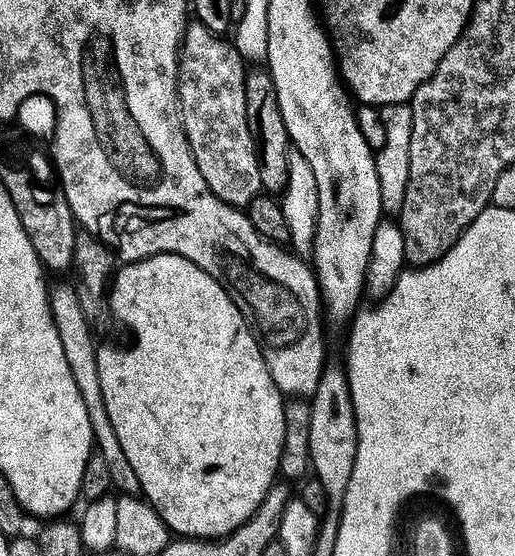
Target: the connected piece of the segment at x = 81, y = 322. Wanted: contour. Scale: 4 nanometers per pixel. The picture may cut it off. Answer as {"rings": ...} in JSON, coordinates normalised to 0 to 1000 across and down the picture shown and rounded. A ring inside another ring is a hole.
{"rings":[[[146,513],[99,516],[93,538],[105,568],[105,583],[113,590],[113,604],[120,604],[120,628],[128,631],[128,647],[136,655],[136,669],[151,691],[151,705],[159,705],[159,719],[167,719],[167,741],[175,748],[175,770],[183,790],[184,808],[214,835],[219,856],[219,876],[241,892],[272,888],[268,854],[252,827],[245,827],[245,813],[237,813],[237,797],[229,791],[229,777],[221,777],[221,763],[214,763],[214,741],[206,741],[206,712],[198,712],[198,676],[190,676],[190,613],[179,603],[181,581],[157,552],[153,525]]]}

